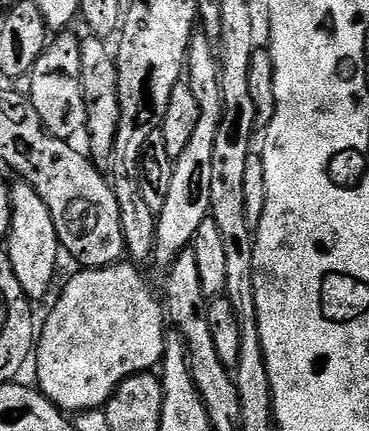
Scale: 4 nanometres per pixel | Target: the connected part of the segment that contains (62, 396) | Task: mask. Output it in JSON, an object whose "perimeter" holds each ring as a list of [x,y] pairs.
{"perimeter":[[[119,262],[116,264],[109,264],[106,268],[82,268],[81,270],[78,270],[78,273],[75,274],[74,277],[71,278],[70,281],[67,282],[66,285],[62,288],[62,293],[58,296],[58,301],[54,304],[54,309],[51,310],[50,313],[46,316],[46,321],[41,321],[40,324],[40,331],[37,333],[36,336],[36,347],[33,349],[32,352],[32,368],[34,364],[34,372],[36,375],[38,375],[38,381],[36,381],[36,387],[38,391],[43,392],[43,394],[51,400],[52,403],[54,403],[57,408],[61,408],[63,412],[67,414],[77,414],[79,412],[85,411],[87,408],[102,408],[103,405],[105,405],[106,401],[110,399],[110,396],[114,392],[115,388],[118,387],[118,384],[120,381],[125,380],[127,377],[134,375],[136,372],[145,372],[147,370],[153,369],[155,366],[161,365],[162,363],[162,354],[166,350],[166,342],[167,337],[165,335],[162,336],[162,324],[164,325],[164,308],[163,305],[160,303],[159,297],[156,295],[154,297],[154,292],[152,289],[150,289],[150,284],[148,281],[145,280],[144,277],[142,277],[142,268],[135,266],[133,263],[130,262]]]}

